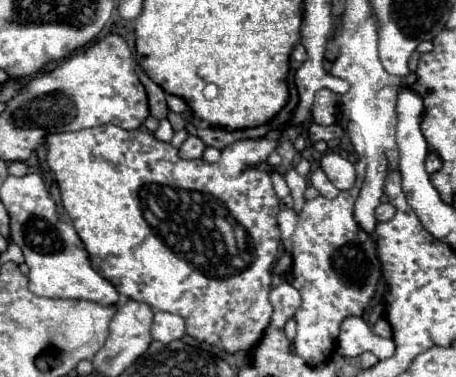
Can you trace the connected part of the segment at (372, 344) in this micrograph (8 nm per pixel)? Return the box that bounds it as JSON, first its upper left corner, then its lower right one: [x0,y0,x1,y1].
[336,317,396,359]

